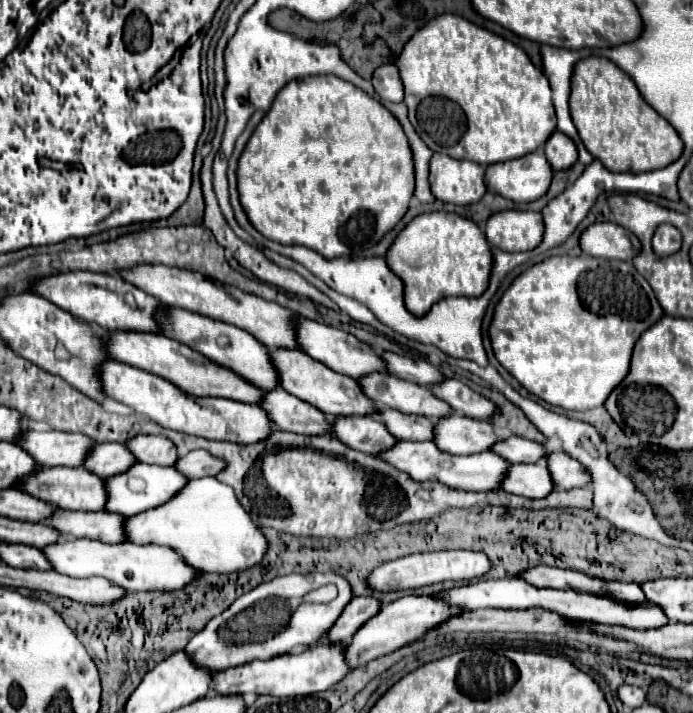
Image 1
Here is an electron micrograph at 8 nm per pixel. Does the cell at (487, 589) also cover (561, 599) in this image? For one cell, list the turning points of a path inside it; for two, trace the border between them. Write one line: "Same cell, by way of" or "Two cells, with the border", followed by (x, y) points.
Same cell, by way of (524, 600)

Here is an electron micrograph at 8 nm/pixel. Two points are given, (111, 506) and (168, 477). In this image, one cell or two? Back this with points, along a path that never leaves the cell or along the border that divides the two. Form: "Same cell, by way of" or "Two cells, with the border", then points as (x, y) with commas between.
Same cell, by way of (145, 500)

